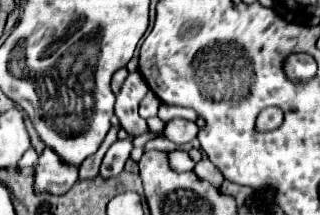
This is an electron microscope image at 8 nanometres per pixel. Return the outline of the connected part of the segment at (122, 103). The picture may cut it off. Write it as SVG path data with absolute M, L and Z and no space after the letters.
M139 71L129 73L125 83L121 85L121 89L117 93L115 115L121 123L121 129L125 129L129 135L139 137L139 135L151 133L145 119L141 119L139 113L137 113L137 107L147 93L149 93L149 87L147 87L147 83L145 83L145 79Z

